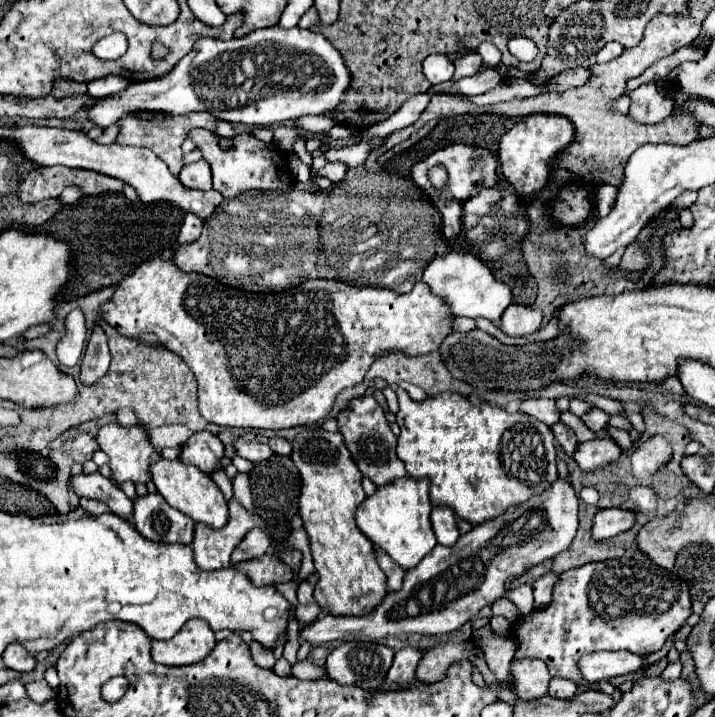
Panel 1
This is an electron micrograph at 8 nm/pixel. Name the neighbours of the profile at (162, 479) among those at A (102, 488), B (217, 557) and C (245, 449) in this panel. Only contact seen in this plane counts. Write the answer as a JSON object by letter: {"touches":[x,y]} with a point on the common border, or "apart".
{"A":"apart","B":{"touches":[222,526]},"C":"apart"}

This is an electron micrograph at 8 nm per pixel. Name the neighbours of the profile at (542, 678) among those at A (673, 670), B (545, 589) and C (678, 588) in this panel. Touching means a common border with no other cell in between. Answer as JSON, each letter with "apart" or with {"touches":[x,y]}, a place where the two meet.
{"A":"apart","B":"apart","C":{"touches":[538,659]}}

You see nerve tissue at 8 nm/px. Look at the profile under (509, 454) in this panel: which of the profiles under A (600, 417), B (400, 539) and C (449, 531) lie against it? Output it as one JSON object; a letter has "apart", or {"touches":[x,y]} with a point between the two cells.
{"A":"apart","B":{"touches":[429,486]},"C":{"touches":[447,507]}}

